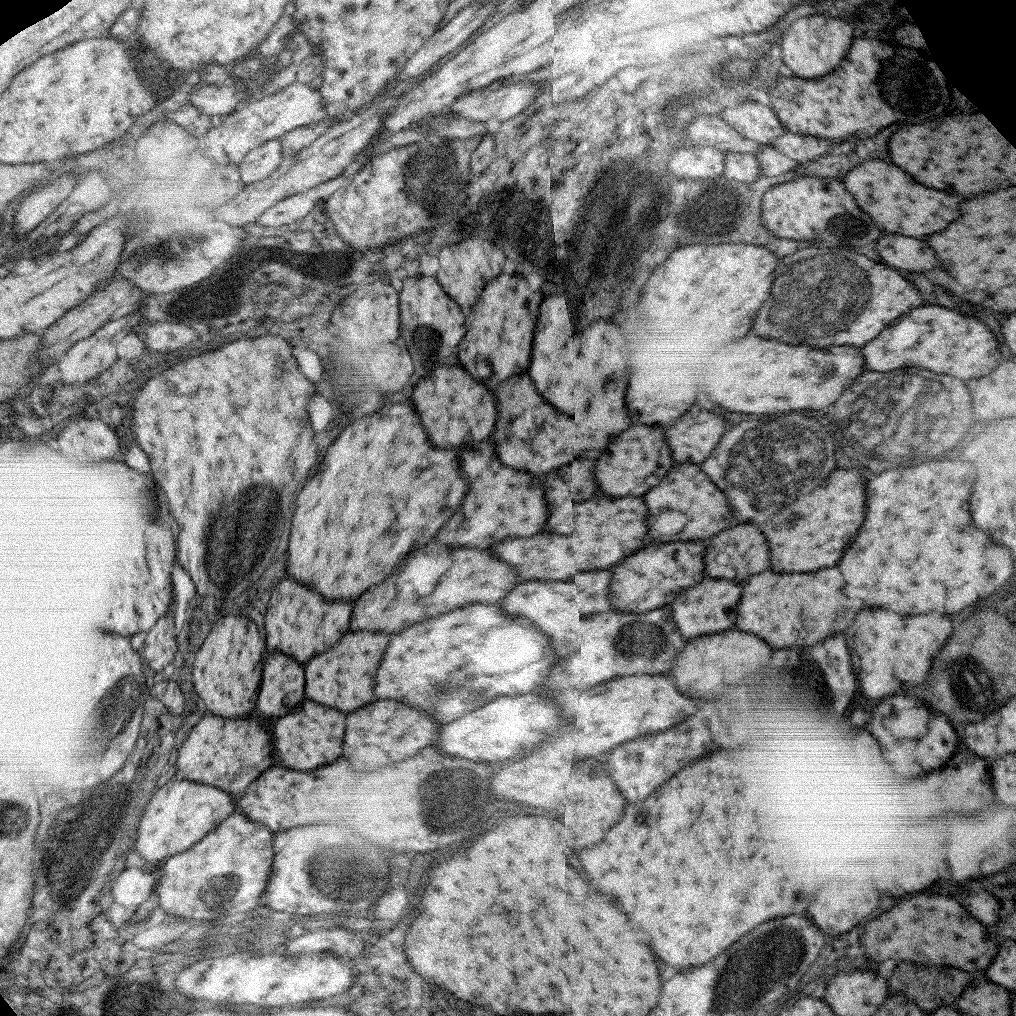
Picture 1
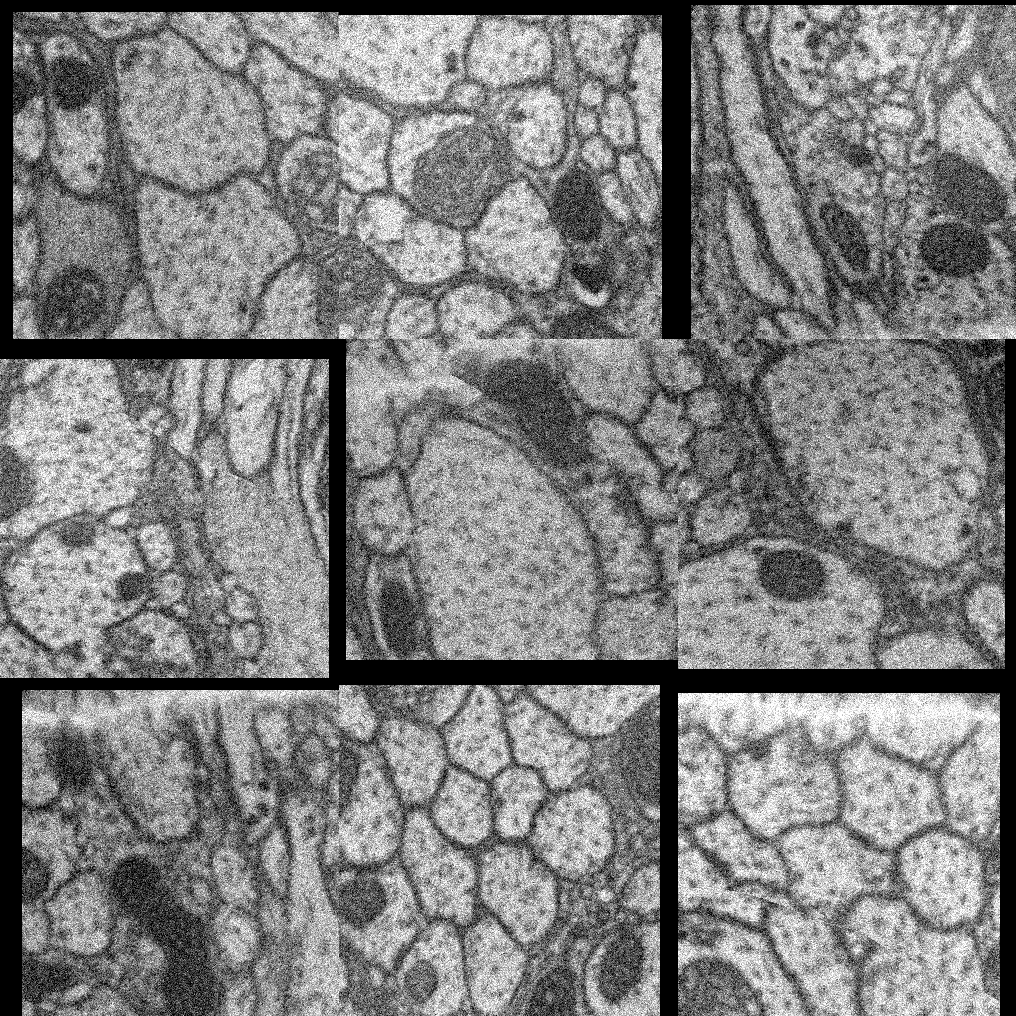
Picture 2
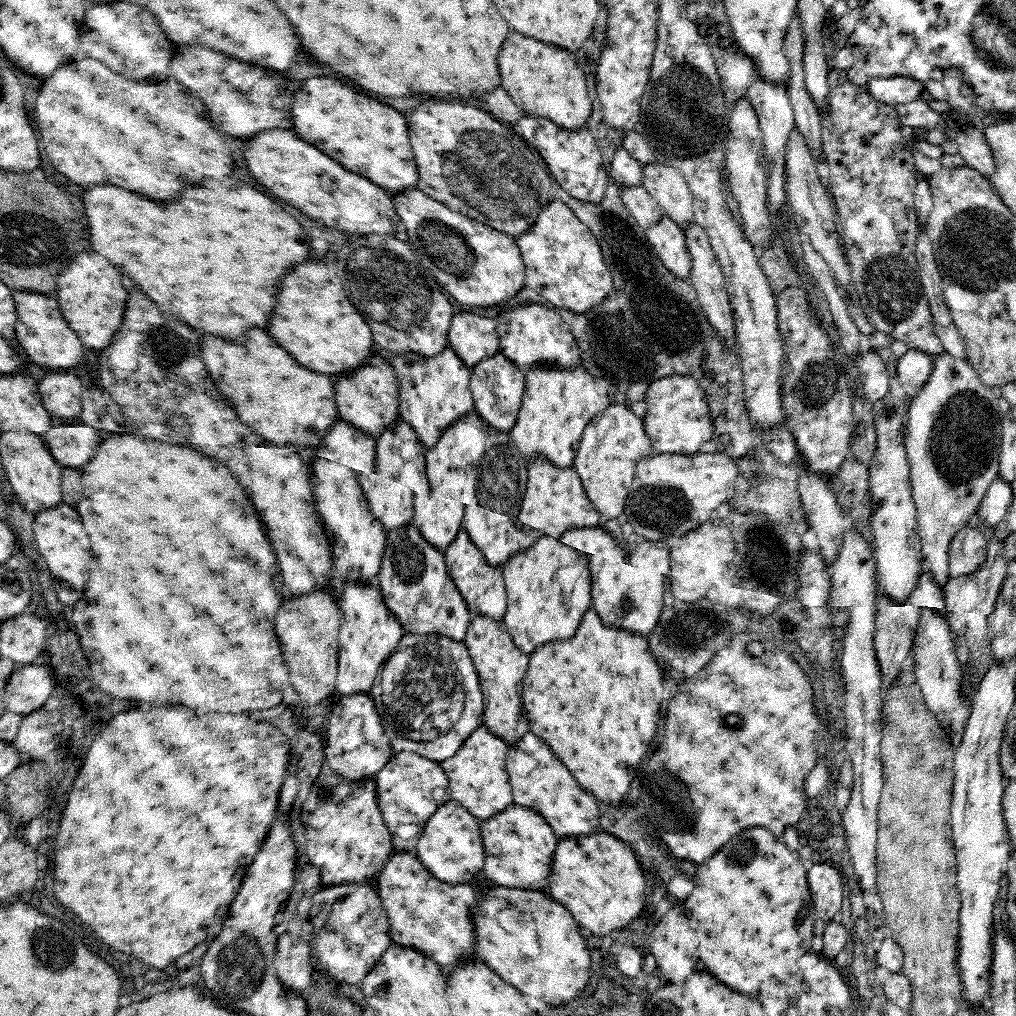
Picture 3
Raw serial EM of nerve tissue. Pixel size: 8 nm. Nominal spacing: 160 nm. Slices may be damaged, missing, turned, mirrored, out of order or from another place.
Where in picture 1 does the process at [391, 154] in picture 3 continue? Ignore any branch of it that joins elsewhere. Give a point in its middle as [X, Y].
[931, 337]

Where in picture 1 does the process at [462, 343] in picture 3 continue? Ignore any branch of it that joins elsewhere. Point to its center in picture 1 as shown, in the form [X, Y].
[692, 436]

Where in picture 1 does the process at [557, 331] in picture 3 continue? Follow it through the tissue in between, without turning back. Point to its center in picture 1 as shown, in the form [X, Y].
[658, 391]

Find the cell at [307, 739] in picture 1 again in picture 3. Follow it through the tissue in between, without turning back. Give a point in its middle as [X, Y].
[451, 850]

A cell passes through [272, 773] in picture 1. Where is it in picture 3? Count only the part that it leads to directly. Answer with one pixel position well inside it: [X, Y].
[429, 915]

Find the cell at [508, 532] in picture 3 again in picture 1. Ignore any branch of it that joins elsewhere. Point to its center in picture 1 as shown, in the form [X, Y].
[592, 536]

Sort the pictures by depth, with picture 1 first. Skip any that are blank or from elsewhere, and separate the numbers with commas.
1, 2, 3

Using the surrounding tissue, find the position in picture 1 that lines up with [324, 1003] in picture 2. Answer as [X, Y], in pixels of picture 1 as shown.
[104, 244]

